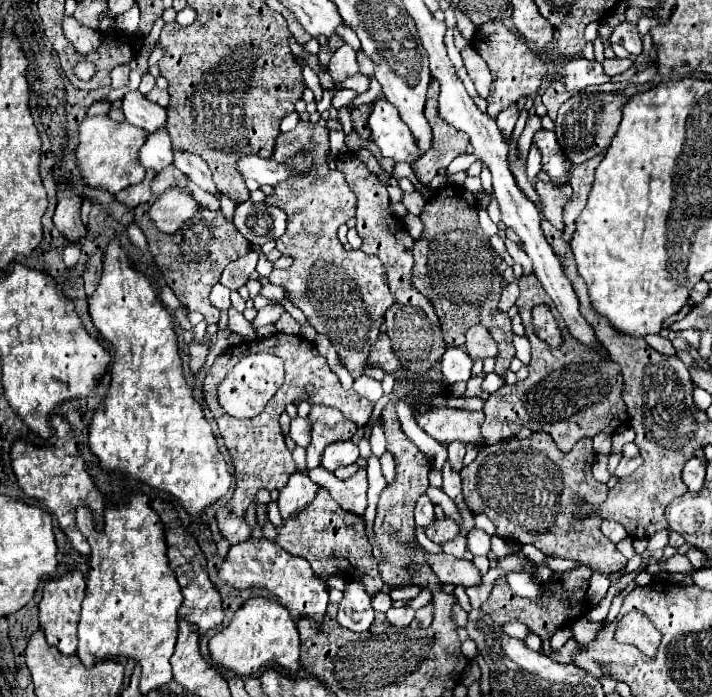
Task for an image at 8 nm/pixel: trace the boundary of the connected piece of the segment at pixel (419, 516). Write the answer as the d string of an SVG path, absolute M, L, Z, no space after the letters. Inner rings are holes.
M422 494L418 498L418 504L416 504L416 510L414 510L414 520L416 520L416 526L420 528L428 528L436 522L436 516L434 516L434 504L428 500L426 494Z

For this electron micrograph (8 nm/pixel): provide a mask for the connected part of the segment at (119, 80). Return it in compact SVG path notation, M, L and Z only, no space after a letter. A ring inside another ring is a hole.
M124 64L124 66L116 66L112 72L110 72L110 78L112 78L112 88L124 88L128 84L128 74L130 74L130 68Z

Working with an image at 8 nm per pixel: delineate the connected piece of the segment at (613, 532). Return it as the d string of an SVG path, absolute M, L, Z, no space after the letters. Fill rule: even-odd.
M604 520L604 522L602 522L602 532L604 532L604 536L606 536L608 540L612 540L612 542L618 542L618 540L622 540L622 538L628 536L626 530L624 530L618 522L612 522L612 520Z

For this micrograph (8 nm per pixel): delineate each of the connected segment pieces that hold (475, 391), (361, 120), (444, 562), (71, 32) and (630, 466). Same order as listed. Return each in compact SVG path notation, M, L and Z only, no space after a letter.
M480 374L478 378L470 378L470 380L468 380L468 388L466 388L466 392L462 394L464 398L472 398L472 396L478 396L478 398L488 398L488 394L484 394L484 392L480 390L482 376L484 376L484 374Z
M370 104L358 106L358 108L354 108L354 112L352 112L352 126L354 126L354 130L356 130L362 138L368 138L368 136L370 136L368 122L366 122L368 112L370 112Z
M426 554L426 558L432 570L438 574L438 578L444 584L454 584L454 586L464 586L464 588L482 584L482 574L470 560L458 560L450 554L442 554L442 556Z
M72 16L64 18L64 36L72 42L72 46L76 48L78 54L92 54L98 50L100 40L98 40L98 32L80 26Z
M640 456L636 458L623 457L615 469L613 476L618 479L624 479L626 476L630 476L634 470L640 467L642 462L643 460Z

